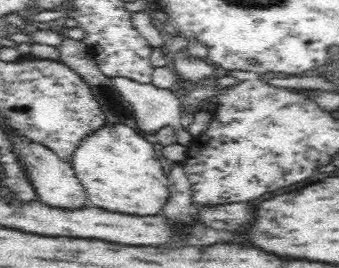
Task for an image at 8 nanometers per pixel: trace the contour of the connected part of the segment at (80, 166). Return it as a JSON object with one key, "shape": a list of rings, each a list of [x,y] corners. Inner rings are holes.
{"shape":[[[108,119],[99,127],[84,134],[69,155],[71,171],[82,185],[85,197],[94,206],[109,210],[118,210],[132,214],[159,214],[167,198],[166,165],[155,154],[152,144],[137,130],[124,122],[110,122]]]}

